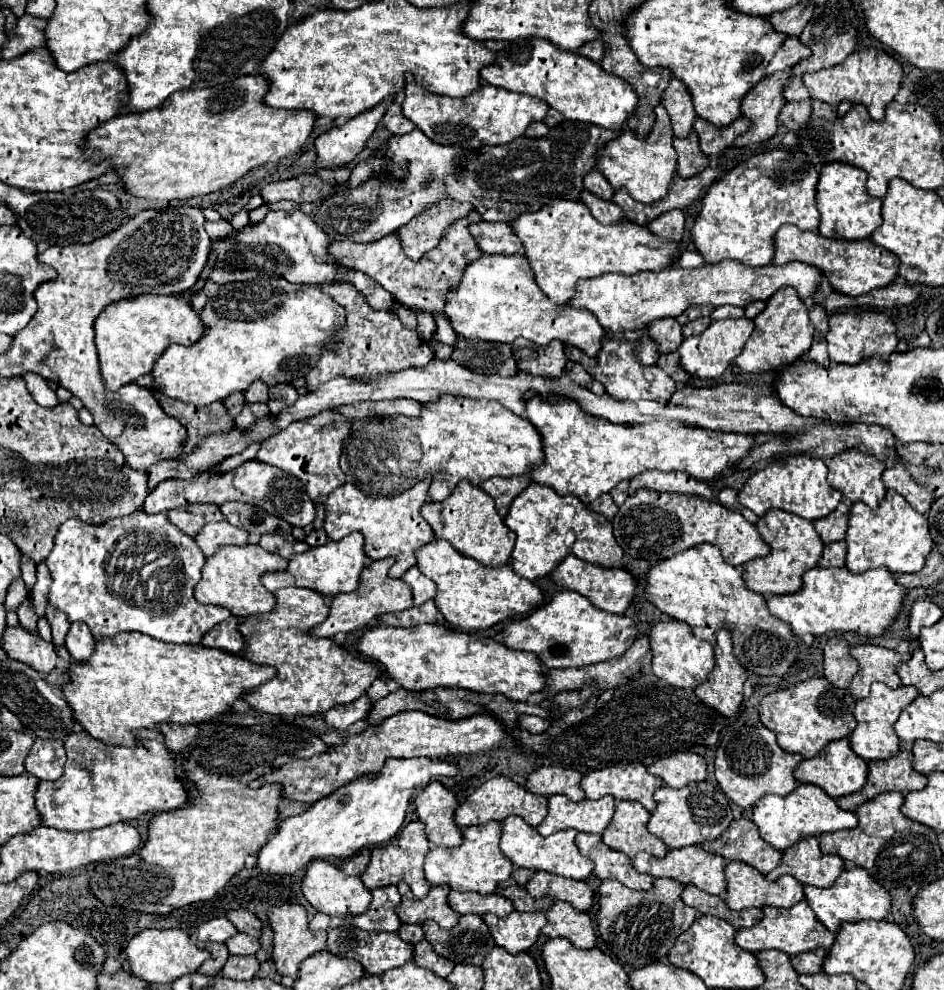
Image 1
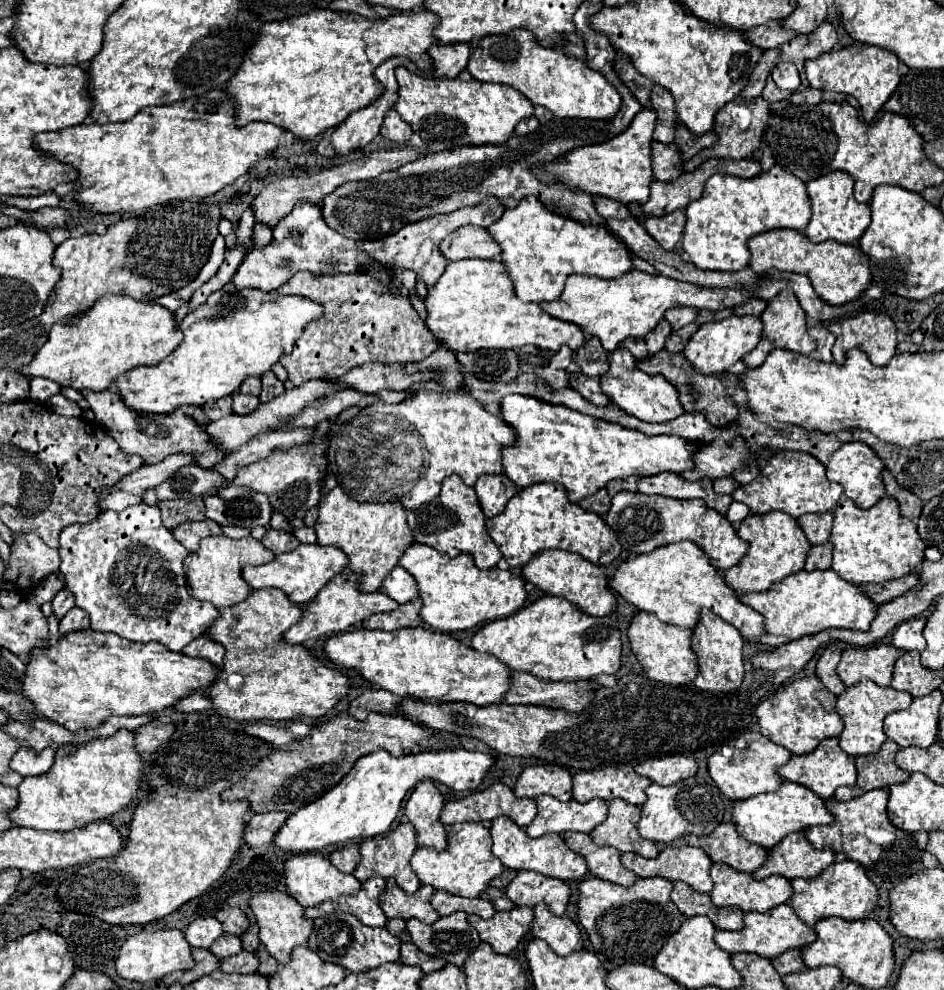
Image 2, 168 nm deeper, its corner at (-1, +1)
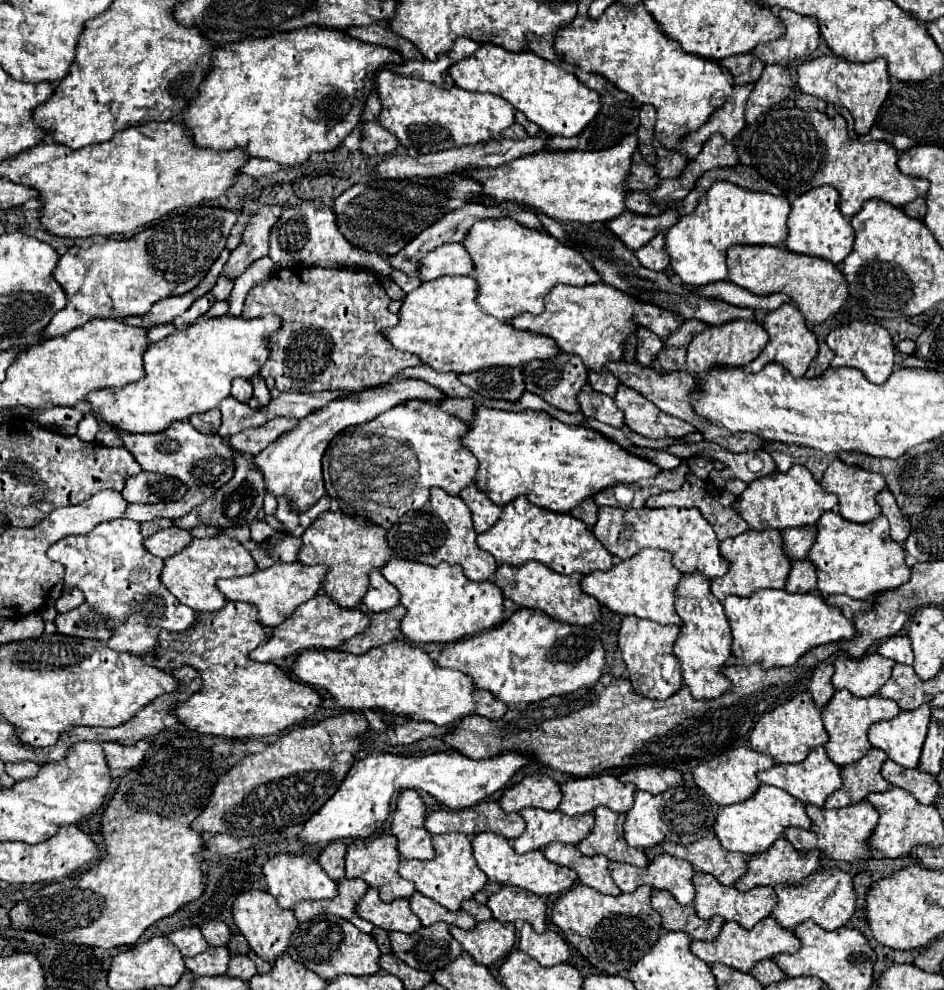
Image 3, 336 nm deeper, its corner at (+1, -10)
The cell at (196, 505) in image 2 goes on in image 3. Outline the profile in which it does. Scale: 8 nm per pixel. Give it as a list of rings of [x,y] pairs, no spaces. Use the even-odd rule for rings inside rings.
[[[159,519],[159,521],[151,521],[151,523],[141,523],[141,535],[143,535],[143,537],[149,537],[149,535],[157,533],[159,529],[171,527],[171,525],[173,525],[173,521],[169,521],[169,519]]]

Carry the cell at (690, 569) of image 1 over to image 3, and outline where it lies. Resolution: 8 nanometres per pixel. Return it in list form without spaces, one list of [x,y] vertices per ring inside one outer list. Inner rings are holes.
[[[643,549],[633,557],[619,561],[609,571],[593,571],[581,579],[583,593],[595,597],[601,605],[619,615],[637,615],[657,621],[661,625],[681,625],[673,609],[675,585],[681,573],[671,565],[671,557],[659,549]]]

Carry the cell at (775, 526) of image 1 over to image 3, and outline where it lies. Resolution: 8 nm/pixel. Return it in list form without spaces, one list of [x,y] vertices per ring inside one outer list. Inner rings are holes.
[[[747,529],[745,533],[733,539],[721,541],[719,553],[729,563],[729,571],[723,577],[711,579],[711,593],[719,601],[723,601],[729,595],[747,597],[749,593],[755,593],[759,589],[783,589],[787,573],[791,569],[791,561],[781,549],[781,533],[775,529],[763,529],[763,531]]]

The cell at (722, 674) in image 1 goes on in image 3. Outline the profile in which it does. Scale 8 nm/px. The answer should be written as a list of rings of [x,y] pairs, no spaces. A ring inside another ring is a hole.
[[[683,573],[679,585],[675,587],[675,611],[681,617],[683,625],[673,643],[673,653],[681,661],[683,681],[695,699],[719,697],[731,685],[727,679],[723,679],[723,673],[719,673],[719,669],[731,657],[733,637],[723,605],[713,597],[713,593],[709,593],[709,587],[709,579],[701,573]]]

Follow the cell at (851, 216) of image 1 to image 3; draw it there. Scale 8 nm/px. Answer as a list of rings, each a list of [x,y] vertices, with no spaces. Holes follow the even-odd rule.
[[[829,185],[811,189],[791,201],[787,229],[789,233],[785,239],[785,249],[791,253],[821,257],[833,265],[841,265],[843,257],[851,253],[851,223],[839,213],[839,193],[835,193],[835,189]]]

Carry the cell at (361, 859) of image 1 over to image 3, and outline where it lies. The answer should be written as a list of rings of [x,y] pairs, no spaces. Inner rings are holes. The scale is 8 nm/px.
[[[333,841],[321,851],[321,867],[333,881],[345,875],[345,849],[347,845],[343,841]]]

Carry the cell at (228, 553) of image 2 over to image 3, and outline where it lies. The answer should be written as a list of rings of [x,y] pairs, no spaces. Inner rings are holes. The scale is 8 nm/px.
[[[215,535],[207,539],[195,539],[187,549],[165,559],[161,573],[161,583],[187,607],[193,611],[215,611],[225,605],[225,597],[215,587],[215,581],[221,577],[249,575],[255,571],[255,561],[251,553],[237,541],[227,535]]]

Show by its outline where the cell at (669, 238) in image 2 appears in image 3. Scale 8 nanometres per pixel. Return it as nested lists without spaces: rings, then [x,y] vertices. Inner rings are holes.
[[[663,233],[655,235],[647,245],[637,249],[635,255],[641,261],[641,265],[651,271],[663,271],[669,267],[667,253],[663,253]]]

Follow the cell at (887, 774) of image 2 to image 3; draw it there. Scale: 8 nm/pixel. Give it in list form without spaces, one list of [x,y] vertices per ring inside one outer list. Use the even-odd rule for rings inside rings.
[[[873,747],[859,761],[843,765],[841,767],[843,785],[837,793],[827,797],[825,807],[827,809],[849,807],[853,803],[863,801],[869,793],[887,791],[891,785],[887,785],[887,781],[883,781],[881,777],[881,765],[885,759],[887,755]]]

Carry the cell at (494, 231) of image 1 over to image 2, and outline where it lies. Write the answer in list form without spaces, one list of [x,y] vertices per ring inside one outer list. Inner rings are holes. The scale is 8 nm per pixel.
[[[461,226],[449,238],[441,242],[441,252],[451,260],[463,258],[485,258],[485,260],[501,260],[501,246],[489,234],[487,228],[481,226]]]

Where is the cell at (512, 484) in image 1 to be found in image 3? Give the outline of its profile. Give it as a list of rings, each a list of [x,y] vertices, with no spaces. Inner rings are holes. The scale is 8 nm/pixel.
[[[475,485],[465,487],[459,497],[467,503],[467,507],[471,509],[473,515],[473,527],[477,533],[487,531],[489,527],[493,527],[493,523],[501,517],[501,507],[495,505],[493,501],[489,501],[489,497],[479,491]]]

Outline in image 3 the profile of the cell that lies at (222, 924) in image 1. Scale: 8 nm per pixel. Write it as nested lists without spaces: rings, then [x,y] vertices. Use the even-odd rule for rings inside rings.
[[[183,927],[183,929],[171,931],[167,937],[181,951],[183,957],[195,957],[197,953],[201,953],[203,949],[209,947],[203,941],[203,935],[201,935],[199,927]]]

